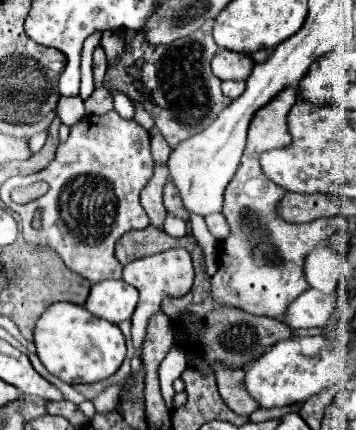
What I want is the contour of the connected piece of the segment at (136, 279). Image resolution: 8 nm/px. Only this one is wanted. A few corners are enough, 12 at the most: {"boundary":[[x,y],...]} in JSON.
{"boundary":[[188,251],[134,259],[122,279],[140,291],[132,341],[140,353],[148,319],[164,297],[188,293]]}

